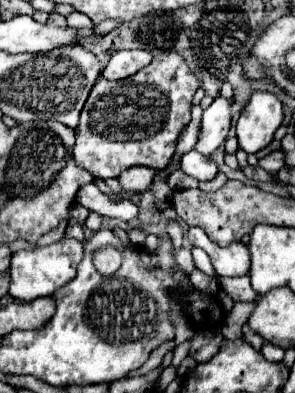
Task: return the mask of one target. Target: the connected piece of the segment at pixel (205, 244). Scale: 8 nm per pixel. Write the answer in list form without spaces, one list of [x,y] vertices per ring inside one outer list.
[[[188,228],[186,238],[192,246],[202,248],[216,270],[216,276],[244,276],[250,270],[250,252],[242,242],[232,242],[228,246],[218,246],[208,240],[204,230]]]

